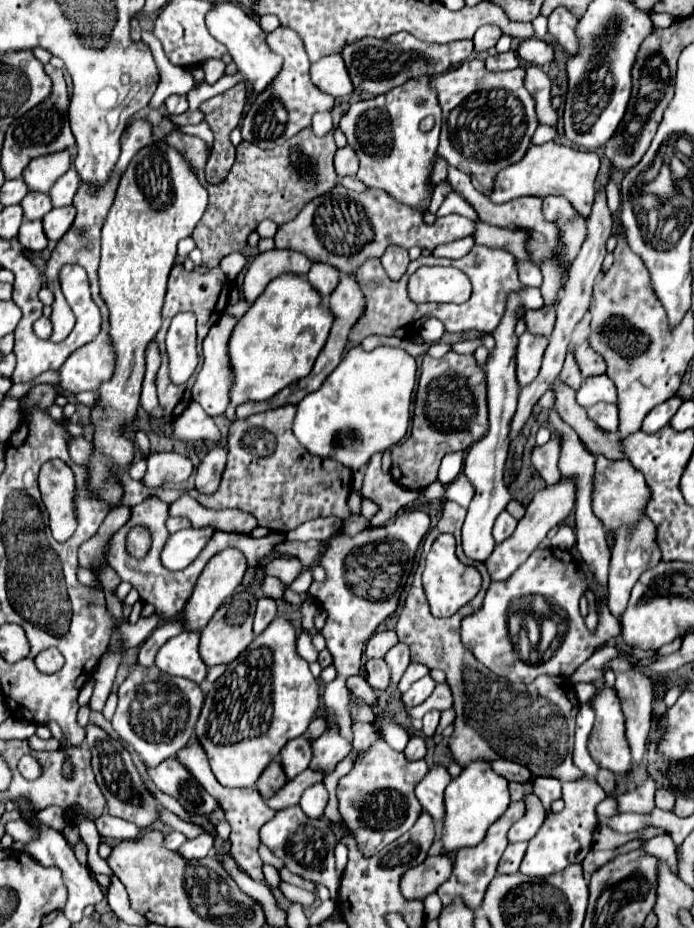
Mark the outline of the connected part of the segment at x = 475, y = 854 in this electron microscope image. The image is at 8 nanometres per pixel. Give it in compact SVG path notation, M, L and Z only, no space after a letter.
M519 801L519 803L511 803L509 809L505 811L505 815L501 819L497 819L497 823L493 823L489 829L487 829L487 835L485 835L485 841L481 841L481 845L475 845L475 847L465 847L457 853L457 859L455 859L455 865L453 865L453 873L451 877L439 887L437 895L441 897L443 901L443 909L445 905L451 905L453 903L453 897L461 897L465 901L465 905L469 905L469 909L477 909L483 901L483 895L489 887L489 883L493 881L493 877L497 875L497 863L507 847L507 831L509 827L521 819L525 813L525 801Z

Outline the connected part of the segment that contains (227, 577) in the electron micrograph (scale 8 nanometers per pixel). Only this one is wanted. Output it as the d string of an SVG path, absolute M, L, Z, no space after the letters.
M223 549L221 553L217 553L217 557L211 557L209 563L205 565L199 581L197 581L197 587L193 591L193 595L189 597L187 605L185 605L185 629L189 631L199 631L207 625L207 621L213 617L213 613L217 611L217 607L221 607L221 603L233 595L233 591L241 585L243 581L243 575L245 575L245 569L247 569L247 561L245 561L245 555L239 551L239 549Z

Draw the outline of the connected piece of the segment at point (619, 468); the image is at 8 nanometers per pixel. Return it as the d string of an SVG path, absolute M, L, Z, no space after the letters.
M597 457L593 483L593 513L605 525L607 533L613 533L607 607L619 623L621 613L629 603L629 593L637 583L639 575L661 561L661 549L657 549L657 531L653 529L653 523L647 521L647 517L641 517L645 501L649 501L649 489L641 471L637 471L629 461L609 461L605 457Z

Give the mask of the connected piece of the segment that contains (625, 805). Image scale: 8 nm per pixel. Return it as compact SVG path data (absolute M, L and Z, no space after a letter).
M647 779L641 787L631 789L627 793L621 793L615 797L617 813L625 813L625 811L649 813L651 809L655 809L653 797L655 797L655 783L651 779Z

